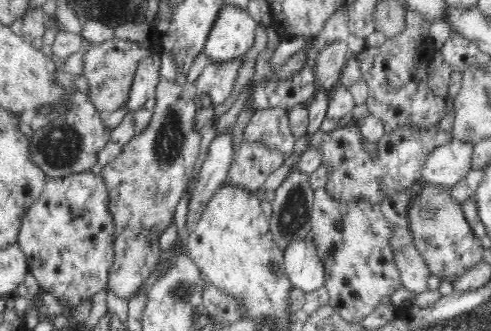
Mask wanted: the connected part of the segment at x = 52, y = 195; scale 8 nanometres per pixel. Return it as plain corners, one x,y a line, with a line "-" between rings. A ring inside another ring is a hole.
86,171
47,179
40,198
23,216
17,244
26,256
30,273
37,279
41,292
57,297
65,307
76,308
83,300
108,287
115,240
115,224
109,204
110,197
102,176

